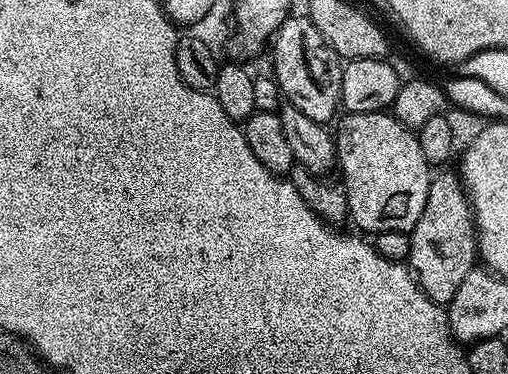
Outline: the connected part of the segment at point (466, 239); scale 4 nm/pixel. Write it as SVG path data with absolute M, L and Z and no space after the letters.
M450 171L435 174L430 180L428 201L420 221L408 232L410 236L410 257L408 266L414 278L428 293L432 301L448 305L456 297L456 289L464 282L464 277L476 265L478 259L478 232L474 225L474 208L470 206L470 196L462 185L461 178Z

